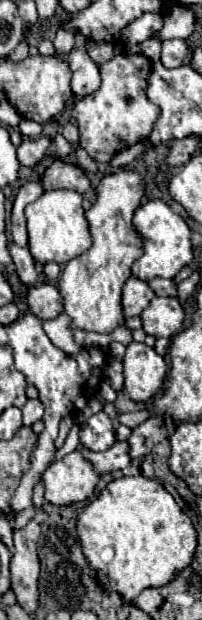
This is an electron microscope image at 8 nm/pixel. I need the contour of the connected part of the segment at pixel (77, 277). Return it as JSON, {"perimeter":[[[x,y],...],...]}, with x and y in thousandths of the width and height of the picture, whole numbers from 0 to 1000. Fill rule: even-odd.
{"perimeter":[[[604,274],[505,287],[475,303],[475,323],[426,342],[455,397],[386,416],[347,419],[297,448],[287,465],[317,477],[317,503],[347,510],[347,529],[554,539],[614,523],[604,461],[644,445],[644,429],[703,413],[703,390],[653,361],[663,339],[693,332],[703,287],[673,277]]]}

